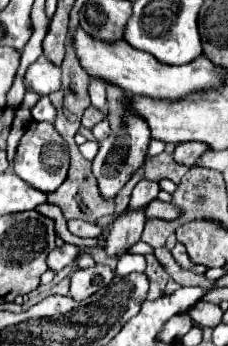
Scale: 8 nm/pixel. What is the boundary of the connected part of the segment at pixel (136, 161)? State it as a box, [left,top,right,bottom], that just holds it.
[92,82,150,196]

